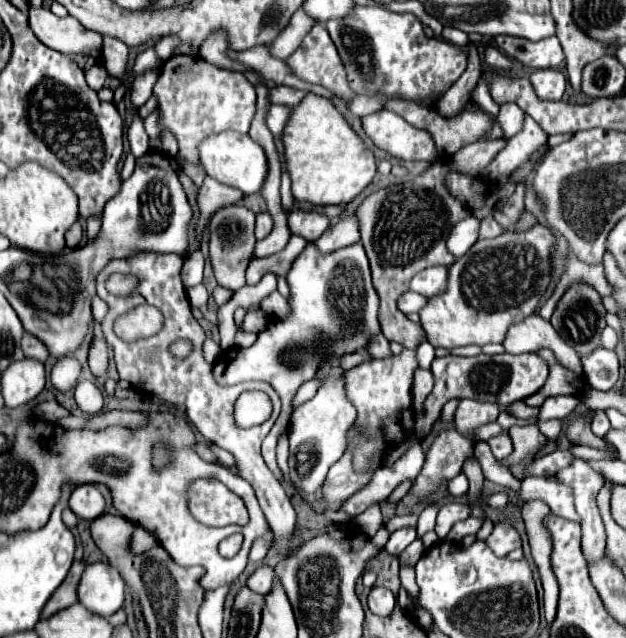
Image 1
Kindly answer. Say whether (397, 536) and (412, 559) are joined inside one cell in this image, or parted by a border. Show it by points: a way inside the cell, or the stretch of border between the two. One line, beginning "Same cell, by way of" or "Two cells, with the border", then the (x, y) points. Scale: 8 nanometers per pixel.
Two cells, with the border (398, 558), (400, 554), (404, 552), (406, 548), (417, 539), (417, 537)

